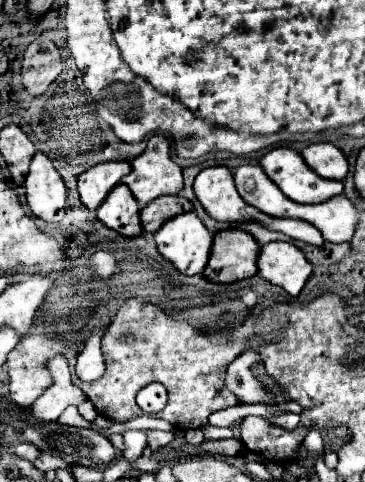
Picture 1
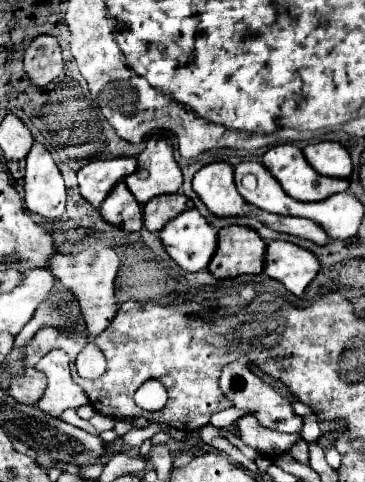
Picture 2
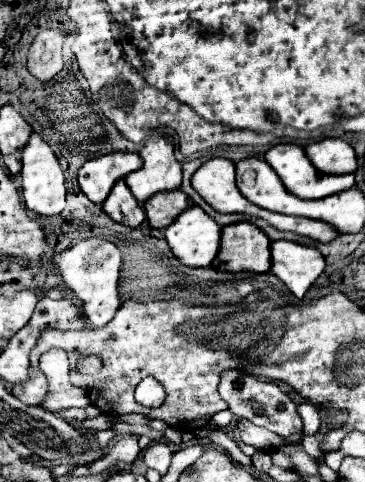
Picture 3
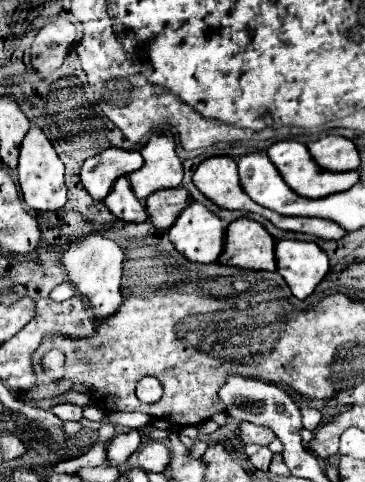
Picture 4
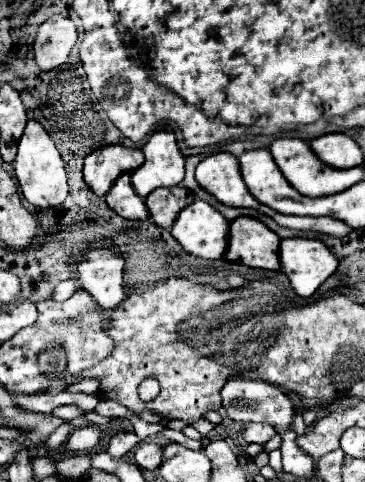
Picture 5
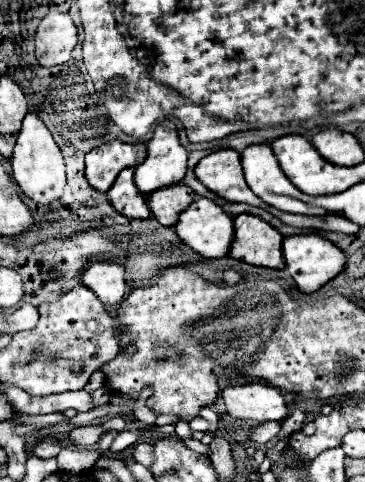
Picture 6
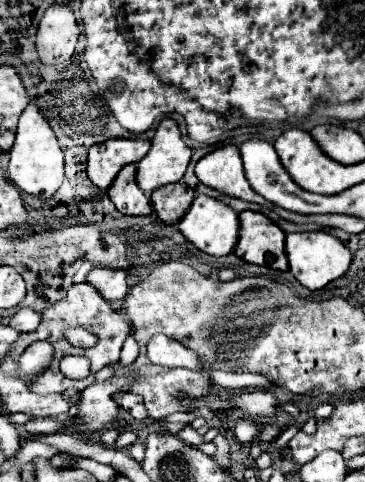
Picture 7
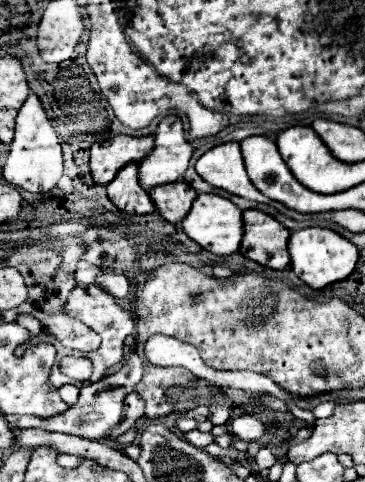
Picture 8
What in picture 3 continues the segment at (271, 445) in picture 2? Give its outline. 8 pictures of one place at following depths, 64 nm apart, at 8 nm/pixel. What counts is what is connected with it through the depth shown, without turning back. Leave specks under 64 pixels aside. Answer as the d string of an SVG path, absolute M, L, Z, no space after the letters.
M241 419L239 421L238 429L241 434L241 441L255 447L257 450L274 451L274 448L286 443L278 434L271 432L264 427L256 426L249 420Z

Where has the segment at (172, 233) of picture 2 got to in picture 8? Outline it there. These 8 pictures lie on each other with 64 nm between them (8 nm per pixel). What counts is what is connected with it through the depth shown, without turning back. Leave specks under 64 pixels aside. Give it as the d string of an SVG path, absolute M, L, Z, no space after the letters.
M198 194L192 210L182 222L184 232L198 242L204 250L210 250L216 256L228 256L240 250L242 236L244 236L244 220L242 220L242 210L228 198L218 196L218 194Z

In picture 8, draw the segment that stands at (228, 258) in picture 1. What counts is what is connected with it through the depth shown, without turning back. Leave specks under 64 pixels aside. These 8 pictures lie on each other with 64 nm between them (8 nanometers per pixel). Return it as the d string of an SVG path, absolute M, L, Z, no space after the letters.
M244 210L244 238L240 252L274 270L290 270L290 230L260 210Z

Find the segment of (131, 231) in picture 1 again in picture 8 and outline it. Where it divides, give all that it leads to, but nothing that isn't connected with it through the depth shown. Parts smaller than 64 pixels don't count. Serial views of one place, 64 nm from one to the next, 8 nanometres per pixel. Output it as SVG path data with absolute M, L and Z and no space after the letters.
M136 162L126 164L106 188L108 188L108 198L122 212L130 212L130 214L154 212L152 198L138 182L138 164Z

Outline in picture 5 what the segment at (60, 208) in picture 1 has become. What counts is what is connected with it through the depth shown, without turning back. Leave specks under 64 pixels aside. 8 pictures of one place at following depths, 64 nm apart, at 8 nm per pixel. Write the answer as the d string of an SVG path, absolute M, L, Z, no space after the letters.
M28 120L22 138L18 140L18 154L14 160L14 172L20 184L20 190L24 198L34 204L36 208L48 208L48 206L58 206L64 202L68 194L68 184L66 184L66 172L64 172L64 160L52 142L50 134L42 128L40 122Z

